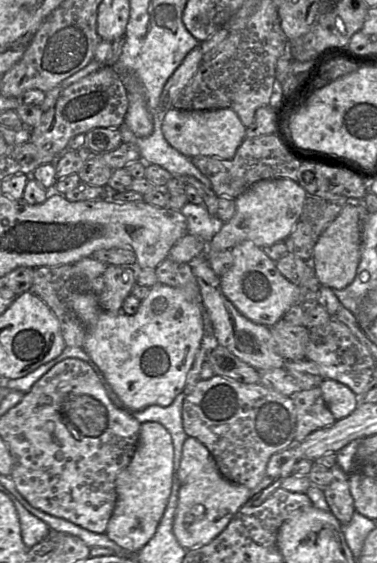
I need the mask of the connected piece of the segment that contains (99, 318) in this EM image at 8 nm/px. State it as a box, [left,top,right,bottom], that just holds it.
[71,283,204,411]

